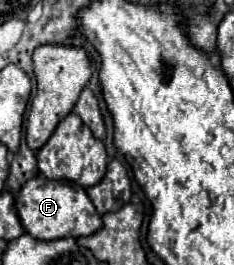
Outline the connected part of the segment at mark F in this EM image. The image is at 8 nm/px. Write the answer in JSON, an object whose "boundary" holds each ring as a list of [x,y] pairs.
{"boundary":[[[42,174],[28,180],[16,198],[18,216],[24,230],[36,240],[58,240],[58,238],[80,238],[90,236],[102,228],[102,216],[94,208],[86,190],[80,184],[66,180],[50,180]]]}

